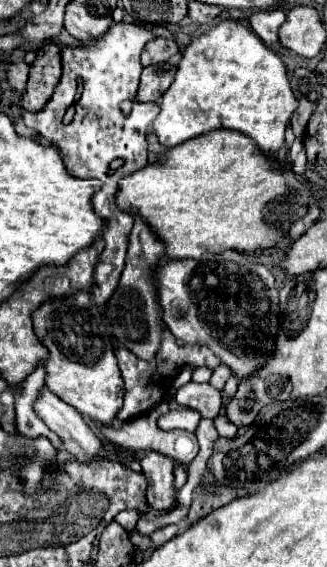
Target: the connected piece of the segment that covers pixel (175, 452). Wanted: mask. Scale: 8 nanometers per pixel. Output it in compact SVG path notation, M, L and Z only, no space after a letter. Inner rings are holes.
M166 401L161 402L159 406L156 406L143 416L135 418L135 420L127 420L123 424L123 428L115 430L111 426L103 426L101 428L101 434L115 446L123 446L123 448L129 448L129 450L155 450L155 452L161 452L165 456L171 456L173 460L181 462L181 464L189 464L197 452L199 452L199 444L197 444L197 438L193 432L187 432L187 430L171 430L171 432L163 432L159 426L157 426L157 420L161 416L161 411L169 411L169 405Z

